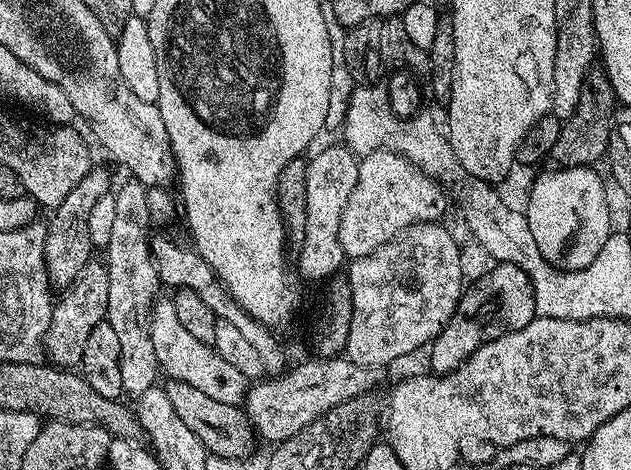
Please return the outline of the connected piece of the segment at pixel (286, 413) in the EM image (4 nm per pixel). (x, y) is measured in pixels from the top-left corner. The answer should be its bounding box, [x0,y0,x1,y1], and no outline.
[245,358,381,442]

